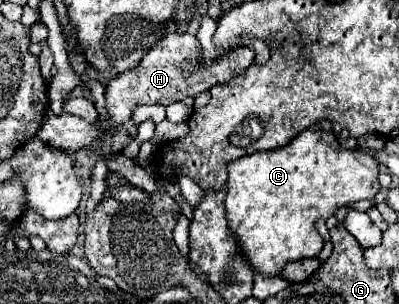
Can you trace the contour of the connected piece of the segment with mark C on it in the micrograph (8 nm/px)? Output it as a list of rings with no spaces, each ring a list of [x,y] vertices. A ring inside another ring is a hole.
[[[317,129],[301,131],[285,147],[261,151],[229,161],[227,173],[229,173],[225,187],[227,225],[235,235],[241,255],[249,261],[255,273],[261,273],[265,277],[277,277],[279,271],[291,261],[319,255],[323,247],[323,239],[315,229],[315,221],[319,217],[327,219],[335,215],[339,207],[355,203],[359,199],[373,199],[379,193],[379,181],[377,181],[379,169],[375,167],[375,159],[371,159],[363,151],[349,151],[339,147],[337,137],[333,133],[317,131]]]

